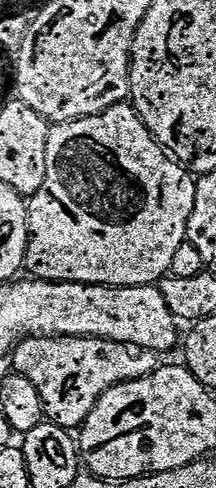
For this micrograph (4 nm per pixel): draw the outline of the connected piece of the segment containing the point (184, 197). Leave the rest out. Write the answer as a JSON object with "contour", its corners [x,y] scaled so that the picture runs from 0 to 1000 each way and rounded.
{"contour":[[[606,215],[514,217],[477,234],[412,242],[366,242],[352,250],[287,250],[245,256],[222,270],[213,295],[213,369],[194,385],[125,408],[130,416],[130,514],[111,541],[153,572],[213,578],[370,578],[384,586],[694,586],[736,580],[792,555],[806,520],[870,484],[870,453],[898,434],[912,367],[866,346],[815,332],[782,309],[764,307],[718,279],[685,266],[685,256],[648,244]]]}

